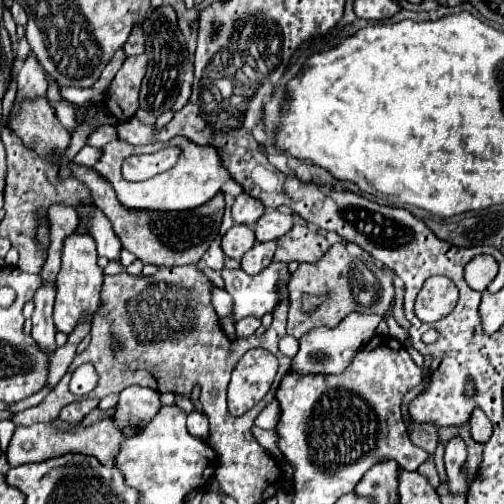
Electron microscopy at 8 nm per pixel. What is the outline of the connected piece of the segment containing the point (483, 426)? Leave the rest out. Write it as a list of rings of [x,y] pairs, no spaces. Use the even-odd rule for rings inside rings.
[[[475,408],[473,416],[471,416],[471,436],[477,440],[477,442],[487,442],[487,438],[491,436],[491,430],[493,426],[489,424],[487,416],[481,416],[483,412],[479,408]]]

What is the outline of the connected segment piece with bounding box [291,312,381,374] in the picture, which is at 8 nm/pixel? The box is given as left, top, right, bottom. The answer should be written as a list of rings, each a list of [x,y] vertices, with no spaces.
[[[353,312],[337,328],[311,330],[307,338],[301,338],[301,346],[299,346],[297,356],[291,362],[291,370],[299,374],[339,374],[343,372],[351,364],[355,354],[361,350],[361,346],[367,344],[375,336],[375,328],[379,322],[381,322],[381,316]]]

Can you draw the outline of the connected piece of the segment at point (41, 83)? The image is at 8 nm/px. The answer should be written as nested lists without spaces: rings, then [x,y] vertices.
[[[31,54],[25,62],[23,68],[19,70],[17,76],[17,102],[27,102],[29,98],[41,98],[47,92],[47,80],[45,80],[45,72],[39,66],[37,58]]]

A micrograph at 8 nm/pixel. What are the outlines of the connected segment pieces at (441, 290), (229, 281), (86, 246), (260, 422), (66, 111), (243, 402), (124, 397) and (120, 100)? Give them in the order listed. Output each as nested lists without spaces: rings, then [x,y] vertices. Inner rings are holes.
[[[429,278],[420,290],[415,302],[415,314],[425,323],[434,323],[445,318],[457,304],[457,286],[443,278]]]
[[[273,262],[273,266],[255,276],[249,276],[243,270],[223,270],[225,290],[233,298],[233,322],[247,316],[261,320],[265,314],[273,314],[281,302],[279,282],[289,280],[291,272],[285,262]]]
[[[75,230],[71,236],[65,238],[63,250],[61,250],[61,270],[57,274],[57,298],[55,298],[55,326],[57,330],[69,334],[77,320],[81,318],[83,312],[95,314],[99,308],[99,290],[103,284],[103,270],[97,264],[97,250],[95,250],[95,240],[79,230]]]
[[[273,400],[271,404],[267,404],[267,408],[257,416],[257,426],[265,428],[265,430],[275,430],[279,424],[279,416],[281,416],[281,408],[279,402]]]
[[[59,102],[59,104],[53,104],[53,108],[55,108],[55,112],[57,112],[57,118],[59,118],[59,122],[73,134],[81,124],[77,122],[77,118],[75,118],[75,110],[69,106],[69,102]]]
[[[253,348],[237,362],[227,389],[228,410],[235,417],[251,410],[271,388],[277,358],[265,348]]]
[[[129,386],[129,390],[121,392],[119,402],[115,406],[115,422],[119,422],[119,426],[137,426],[141,420],[153,420],[159,408],[161,402],[157,390]]]
[[[145,54],[127,58],[107,90],[107,98],[109,98],[107,108],[115,110],[115,119],[119,123],[133,117],[139,108],[139,86],[145,68],[147,68]]]

